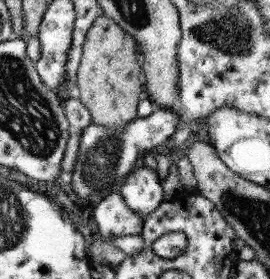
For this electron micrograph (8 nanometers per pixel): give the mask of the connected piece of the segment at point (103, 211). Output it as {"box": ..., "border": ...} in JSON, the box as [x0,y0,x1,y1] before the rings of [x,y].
{"box":[94,190,144,239],"border":[[[110,190],[94,209],[94,220],[98,226],[98,236],[109,239],[111,236],[140,235],[144,218],[128,208],[122,192]]]}

